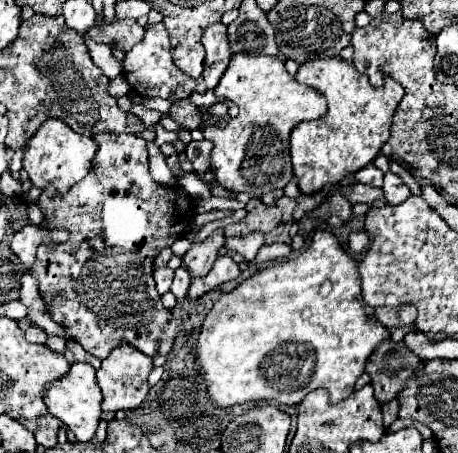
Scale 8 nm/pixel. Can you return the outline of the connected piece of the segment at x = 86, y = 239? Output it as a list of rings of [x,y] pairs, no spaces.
[[[101,133],[93,139],[97,143],[93,171],[81,183],[73,185],[63,197],[55,187],[45,187],[37,199],[45,219],[53,219],[49,227],[55,227],[57,219],[57,227],[69,231],[69,239],[51,247],[39,247],[37,259],[29,271],[39,281],[39,293],[51,317],[57,323],[63,323],[71,337],[93,357],[105,359],[109,357],[109,351],[121,343],[129,343],[147,357],[169,355],[179,333],[179,325],[173,313],[163,307],[161,295],[155,289],[153,259],[161,253],[161,249],[171,247],[191,229],[197,201],[191,199],[183,187],[165,187],[151,177],[147,145],[141,137]]]

